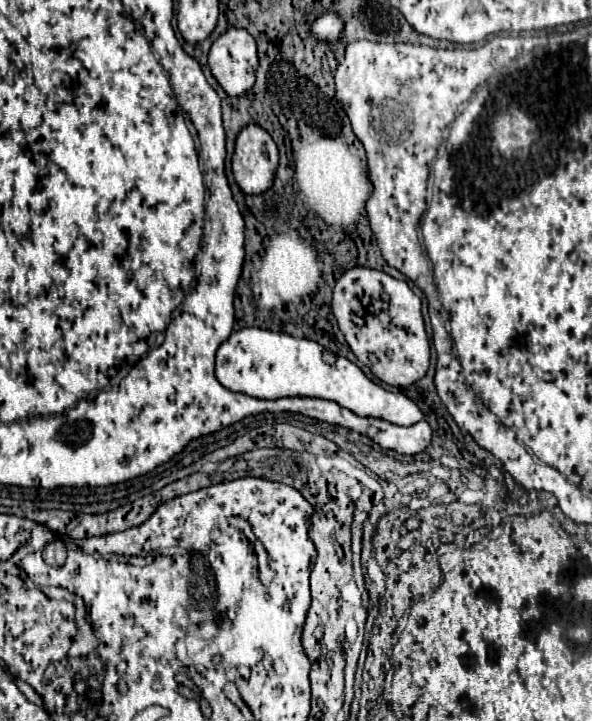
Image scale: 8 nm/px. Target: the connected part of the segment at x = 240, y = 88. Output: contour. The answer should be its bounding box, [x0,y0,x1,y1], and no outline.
[208,28,258,96]

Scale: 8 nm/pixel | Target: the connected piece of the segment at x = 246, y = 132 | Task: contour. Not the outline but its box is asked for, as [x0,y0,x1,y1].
[232,126,278,194]

